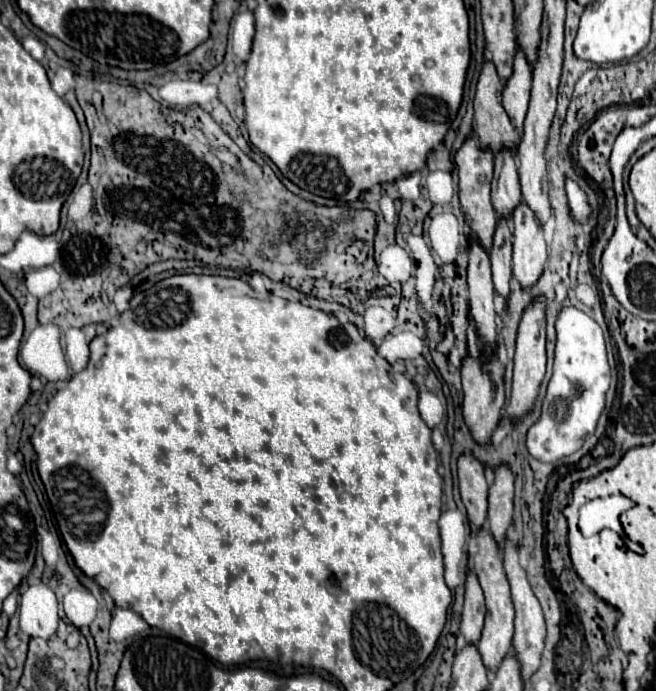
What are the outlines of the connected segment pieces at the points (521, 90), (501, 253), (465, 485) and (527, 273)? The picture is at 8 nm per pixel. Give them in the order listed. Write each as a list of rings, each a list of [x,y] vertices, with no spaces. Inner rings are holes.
[[[516,52],[514,58],[514,74],[510,82],[504,86],[504,110],[510,116],[510,122],[522,130],[532,88],[532,70],[522,62],[522,54]]]
[[[508,222],[506,226],[496,226],[490,264],[492,264],[494,288],[504,298],[506,306],[510,296],[510,278],[512,278],[512,228]]]
[[[462,456],[458,460],[458,480],[470,524],[480,530],[488,516],[488,484],[484,478],[484,466],[474,456]]]
[[[528,206],[514,210],[514,276],[520,288],[532,288],[546,266],[546,240]]]

